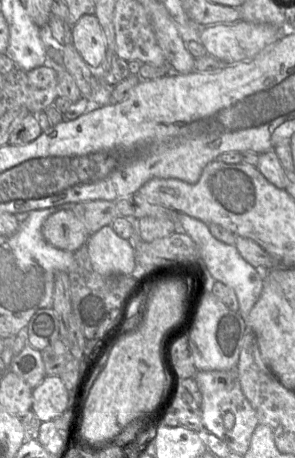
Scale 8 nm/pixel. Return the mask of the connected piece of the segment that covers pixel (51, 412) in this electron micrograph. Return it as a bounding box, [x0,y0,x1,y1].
[31,376,71,422]

